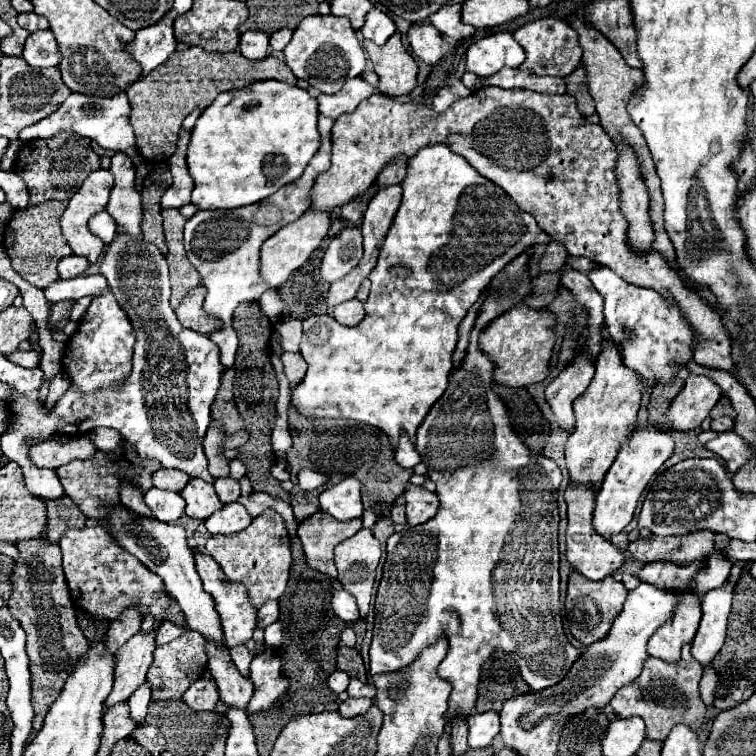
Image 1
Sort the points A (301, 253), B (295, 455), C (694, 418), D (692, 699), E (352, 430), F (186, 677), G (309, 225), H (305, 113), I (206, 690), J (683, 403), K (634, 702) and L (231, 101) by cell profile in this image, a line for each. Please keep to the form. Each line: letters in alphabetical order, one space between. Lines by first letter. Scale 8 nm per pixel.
A G
B E
C J
D K
F
H L
I

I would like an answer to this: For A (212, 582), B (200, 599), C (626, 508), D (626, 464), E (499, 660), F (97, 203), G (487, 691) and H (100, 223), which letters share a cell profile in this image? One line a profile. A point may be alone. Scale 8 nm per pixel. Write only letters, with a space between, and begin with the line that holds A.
A
B
C D
E G
F
H

